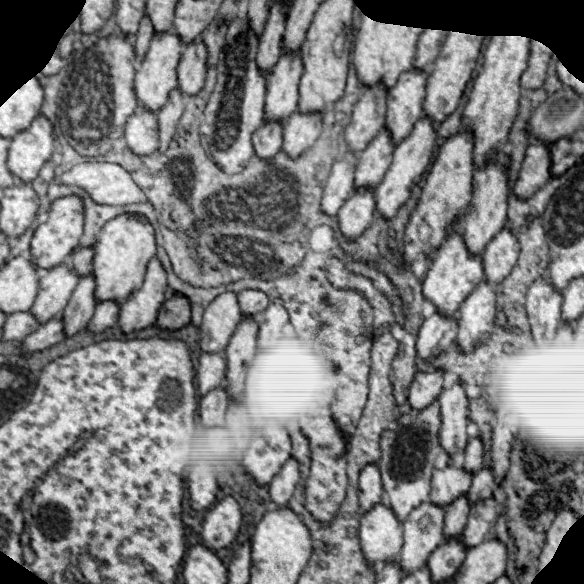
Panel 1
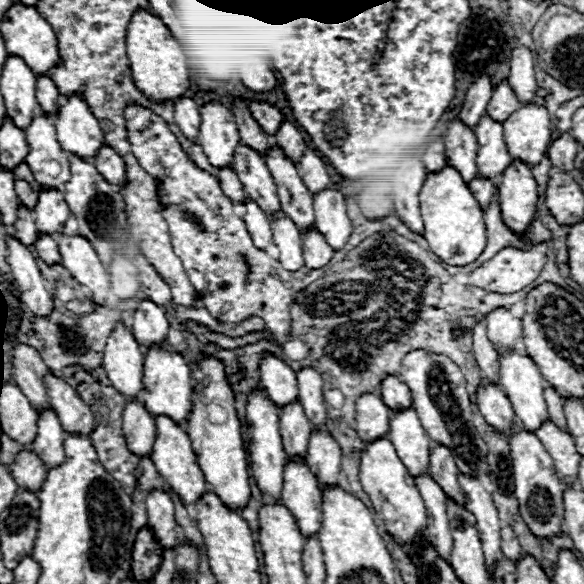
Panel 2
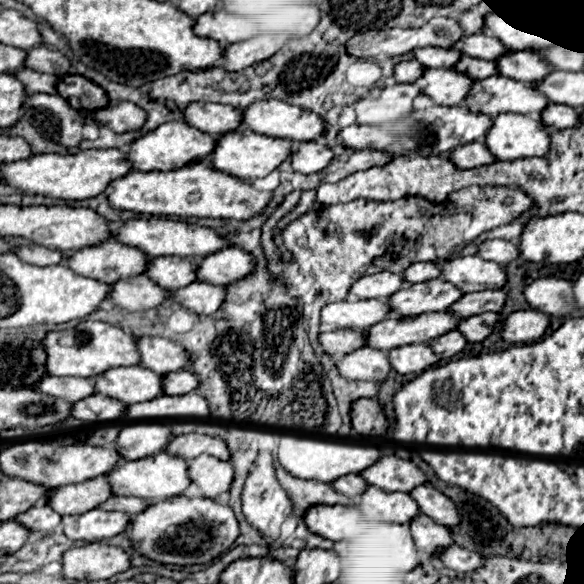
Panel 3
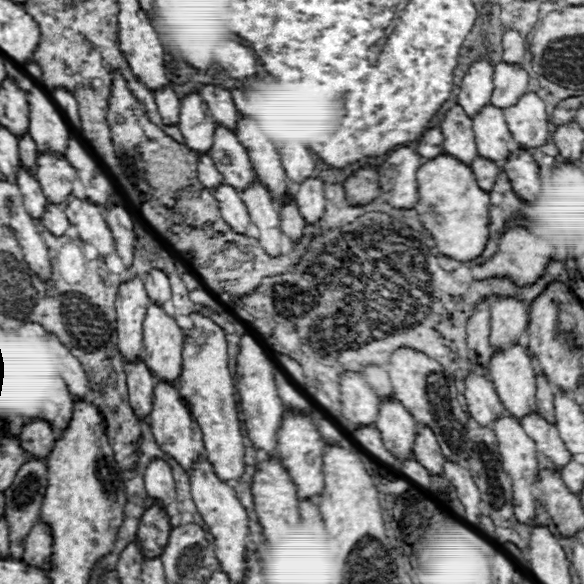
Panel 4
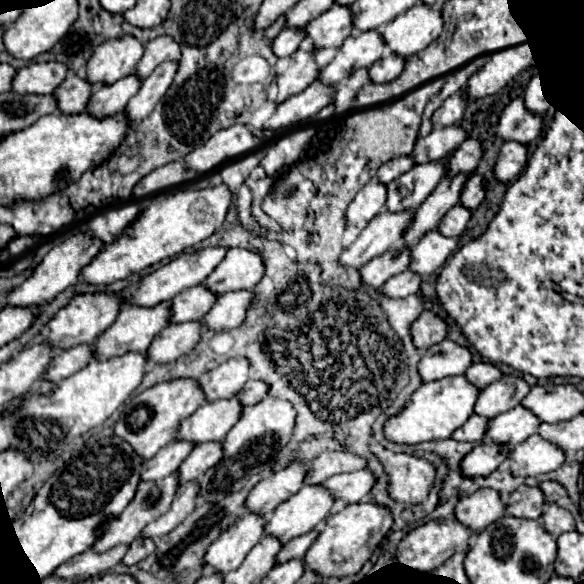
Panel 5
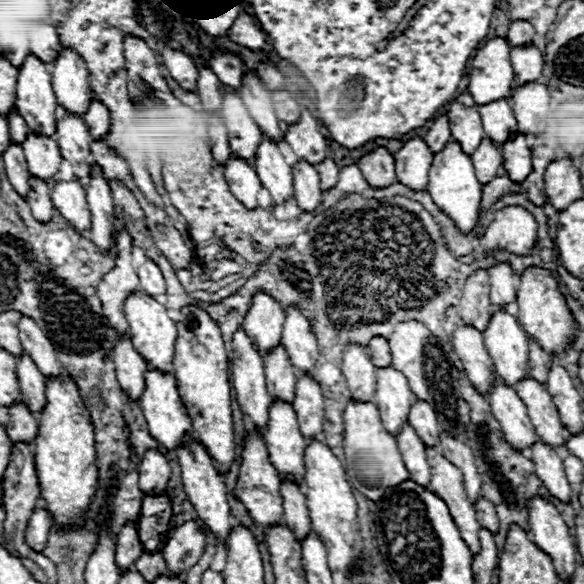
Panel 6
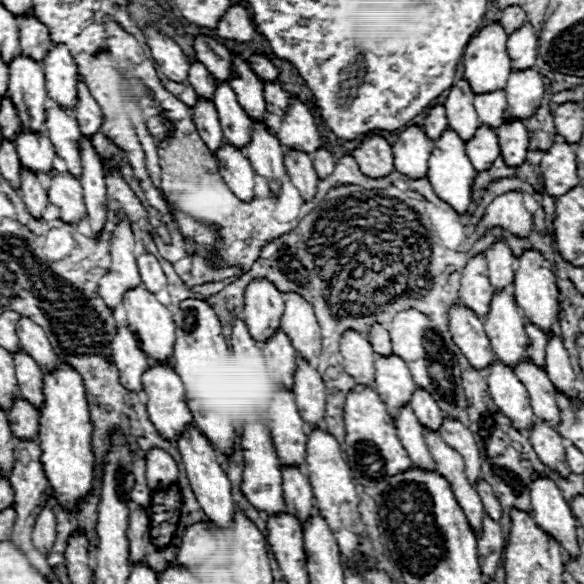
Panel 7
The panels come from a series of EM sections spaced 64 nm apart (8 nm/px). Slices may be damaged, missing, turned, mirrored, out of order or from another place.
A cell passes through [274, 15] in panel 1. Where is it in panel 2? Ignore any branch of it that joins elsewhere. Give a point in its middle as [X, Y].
[443, 468]

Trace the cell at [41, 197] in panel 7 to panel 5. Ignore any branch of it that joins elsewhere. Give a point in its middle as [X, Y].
[289, 41]

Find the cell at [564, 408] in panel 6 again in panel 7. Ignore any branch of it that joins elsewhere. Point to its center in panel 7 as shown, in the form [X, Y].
[558, 367]

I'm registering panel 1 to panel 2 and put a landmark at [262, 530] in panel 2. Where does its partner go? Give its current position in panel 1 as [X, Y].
[451, 112]

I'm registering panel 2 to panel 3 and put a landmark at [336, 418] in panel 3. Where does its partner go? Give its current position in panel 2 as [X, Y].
[384, 222]

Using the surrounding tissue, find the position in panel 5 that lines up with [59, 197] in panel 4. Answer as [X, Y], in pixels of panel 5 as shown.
[303, 44]

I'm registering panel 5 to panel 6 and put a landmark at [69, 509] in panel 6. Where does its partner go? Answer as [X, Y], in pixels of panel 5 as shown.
[18, 165]

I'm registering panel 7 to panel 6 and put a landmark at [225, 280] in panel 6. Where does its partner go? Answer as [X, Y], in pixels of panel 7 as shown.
[225, 282]

